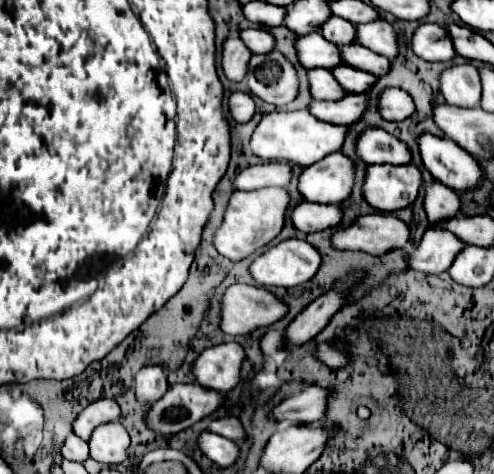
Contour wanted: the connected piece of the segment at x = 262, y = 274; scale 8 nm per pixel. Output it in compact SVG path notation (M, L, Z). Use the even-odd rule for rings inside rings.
M285 239L253 261L251 275L263 287L297 287L311 281L319 267L321 255L311 243Z

